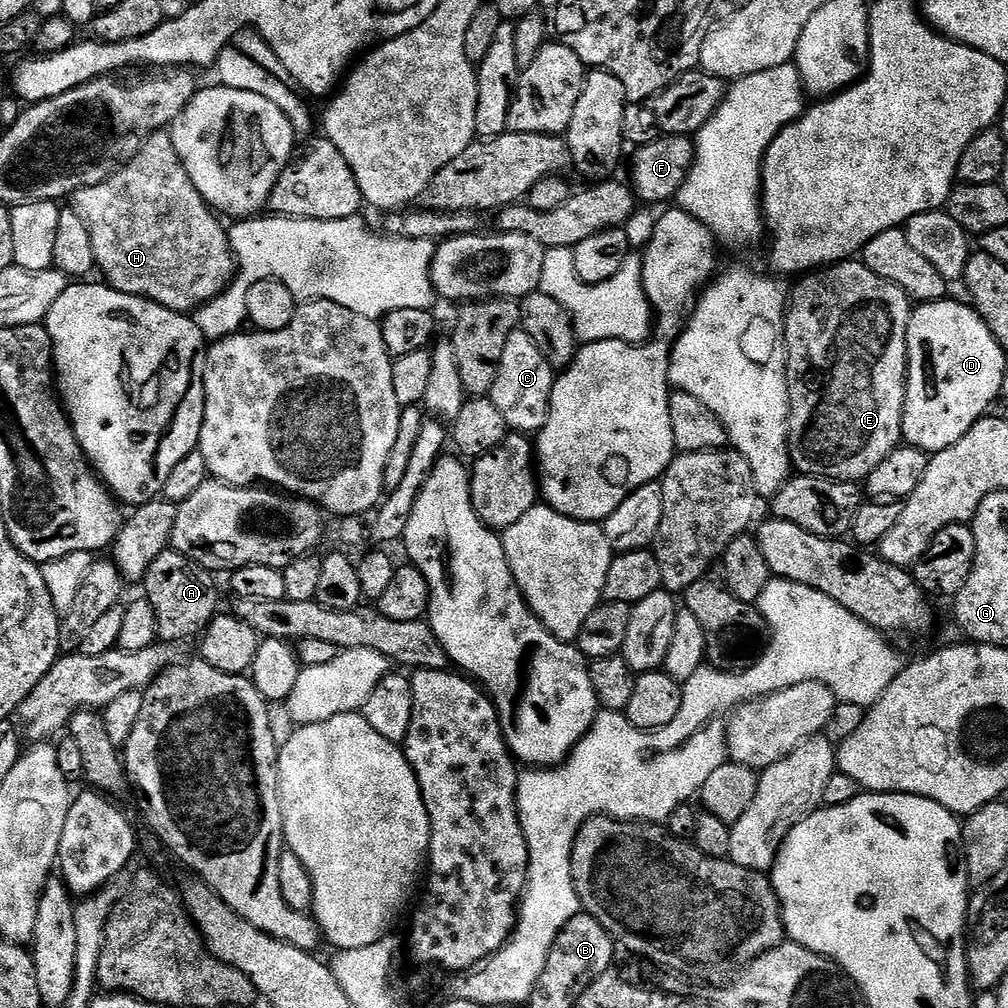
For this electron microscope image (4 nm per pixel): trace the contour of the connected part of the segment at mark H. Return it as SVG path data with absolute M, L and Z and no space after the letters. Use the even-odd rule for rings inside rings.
M167 131L149 136L133 160L98 186L73 192L70 204L90 230L99 275L105 276L101 277L108 287L122 294L161 304L175 312L192 314L221 296L238 271L232 244L228 241L228 228L220 225L221 217L209 208L194 182L190 182L190 174L186 174L186 166L182 166Z

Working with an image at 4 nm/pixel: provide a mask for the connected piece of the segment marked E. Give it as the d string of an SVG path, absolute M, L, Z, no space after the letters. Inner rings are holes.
M856 258L841 260L839 264L829 264L819 270L813 270L803 278L797 279L795 284L796 289L793 292L791 289L788 296L788 310L784 313L784 347L788 349L788 453L792 459L793 469L802 476L821 476L827 480L842 480L845 482L867 481L869 474L874 470L874 466L878 466L878 462L882 462L893 450L901 447L902 444L902 414L904 413L906 382L908 381L908 343L906 342L906 334L910 326L910 318L912 317L913 301L902 289L894 286L894 282L886 282L886 278L878 278L878 274L874 274L874 270L870 270Z

